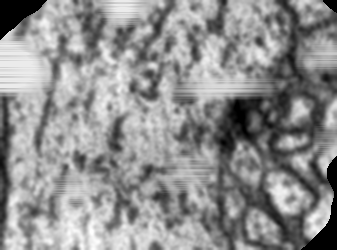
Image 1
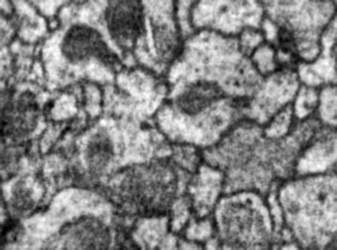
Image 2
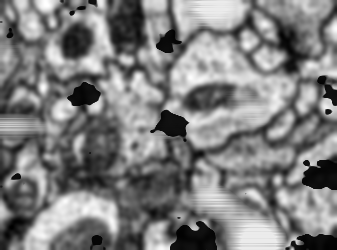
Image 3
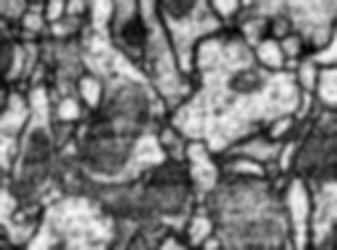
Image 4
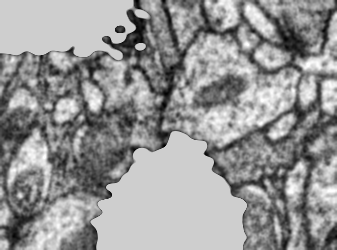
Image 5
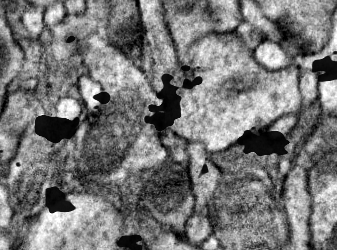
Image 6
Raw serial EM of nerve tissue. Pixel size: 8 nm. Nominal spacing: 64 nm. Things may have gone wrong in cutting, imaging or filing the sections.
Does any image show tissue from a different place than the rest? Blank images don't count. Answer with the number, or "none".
1

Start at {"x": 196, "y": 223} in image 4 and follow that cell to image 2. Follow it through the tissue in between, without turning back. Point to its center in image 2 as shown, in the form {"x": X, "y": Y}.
{"x": 199, "y": 230}

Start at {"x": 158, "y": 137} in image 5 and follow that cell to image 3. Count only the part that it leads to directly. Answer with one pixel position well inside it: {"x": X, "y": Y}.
{"x": 127, "y": 136}

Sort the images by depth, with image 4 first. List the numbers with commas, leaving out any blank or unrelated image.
4, 6, 5, 3, 2

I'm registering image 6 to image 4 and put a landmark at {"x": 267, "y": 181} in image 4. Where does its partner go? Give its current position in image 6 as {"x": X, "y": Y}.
{"x": 267, "y": 181}

